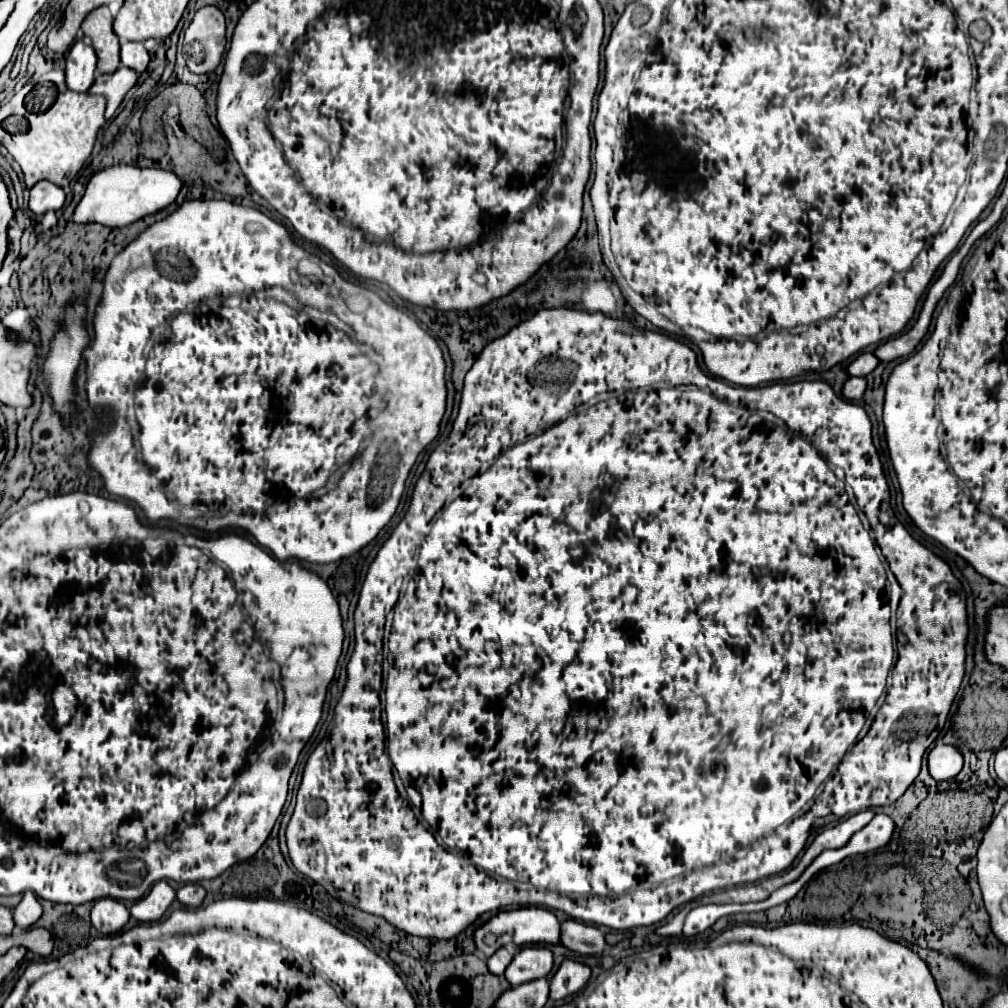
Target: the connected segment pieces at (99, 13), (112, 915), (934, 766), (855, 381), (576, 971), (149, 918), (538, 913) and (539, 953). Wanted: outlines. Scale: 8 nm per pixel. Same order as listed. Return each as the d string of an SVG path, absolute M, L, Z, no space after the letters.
M107 6L95 8L81 24L81 30L85 32L85 36L91 38L93 48L97 52L99 58L97 70L101 74L109 74L119 68L119 40L111 24L113 24L113 16Z
M101 898L91 910L91 924L103 934L117 934L129 922L129 910L123 902L113 898Z
M937 742L929 752L929 774L935 780L955 778L963 768L963 754L953 744Z
M851 376L851 378L845 382L845 386L843 386L843 396L845 396L847 400L859 400L859 398L863 398L865 388L867 388L867 380L865 380L865 378Z
M563 960L559 970L551 978L551 1000L561 1000L579 992L591 978L591 968L575 960Z
M161 880L151 888L151 892L145 898L137 900L131 906L131 916L137 918L139 922L157 922L165 916L173 900L175 900L175 890L169 886L169 882Z
M535 906L497 912L473 932L473 942L485 958L489 958L493 952L497 952L499 944L501 946L507 946L507 944L527 946L527 944L541 944L541 942L559 944L559 920L553 912L549 912L545 908L535 908Z
M527 946L515 954L509 968L505 970L505 978L509 980L511 986L519 986L523 982L547 976L551 968L553 968L553 954L549 948Z

